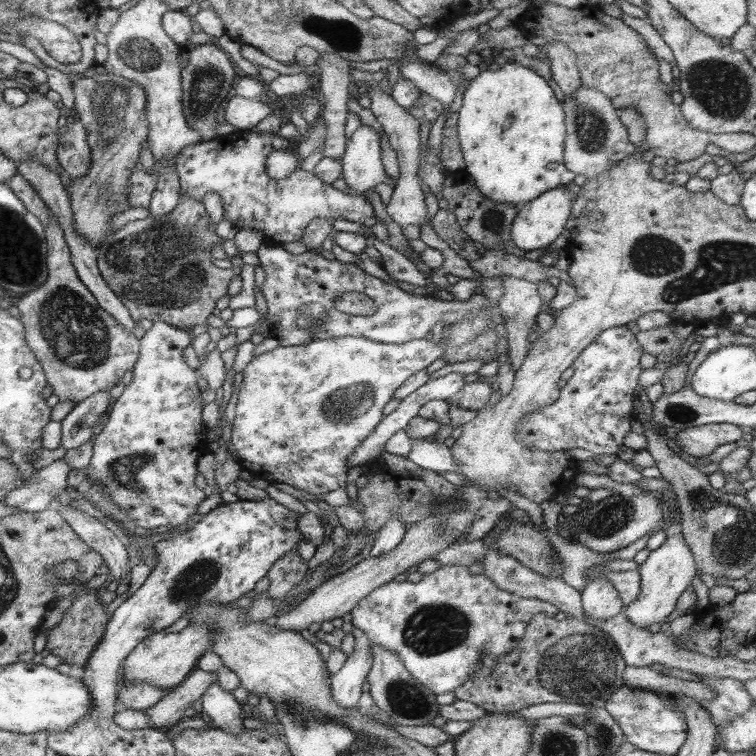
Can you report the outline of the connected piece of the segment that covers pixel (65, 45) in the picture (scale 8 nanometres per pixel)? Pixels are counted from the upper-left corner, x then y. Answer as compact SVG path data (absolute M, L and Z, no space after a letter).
M25 18L11 24L15 30L23 30L31 36L35 36L49 56L53 56L61 64L75 64L81 60L83 50L73 30L67 26L49 22L49 20L37 20L37 18Z

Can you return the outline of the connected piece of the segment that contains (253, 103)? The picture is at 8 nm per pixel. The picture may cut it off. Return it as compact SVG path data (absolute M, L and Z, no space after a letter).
M233 96L223 110L225 122L243 130L251 130L253 126L257 126L263 118L267 118L271 114L271 106L259 102L259 100L251 100L251 98L243 98L243 96Z

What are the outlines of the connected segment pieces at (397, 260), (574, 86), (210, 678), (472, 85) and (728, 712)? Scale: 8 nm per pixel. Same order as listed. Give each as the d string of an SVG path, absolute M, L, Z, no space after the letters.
M373 236L373 240L369 238L367 242L379 252L379 256L381 256L381 266L383 266L385 274L387 274L391 280L401 282L401 284L409 284L409 286L415 286L415 288L427 288L427 286L431 284L431 280L429 280L427 276L423 276L423 274L417 270L417 266L415 266L409 258L405 258L403 254L395 252L395 250L389 248L387 244L381 244L379 240L375 240L375 236Z
M553 42L547 48L547 56L551 58L553 82L565 94L565 98L573 98L583 84L579 70L577 70L577 64L575 64L573 52L565 44Z
M193 670L177 690L171 690L157 702L157 706L151 706L145 710L145 714L151 718L151 728L159 732L167 732L171 726L183 720L183 712L199 700L211 684L217 684L219 676L215 672L203 672L203 670Z
M513 60L503 66L485 68L465 88L461 106L457 110L457 136L465 160L465 172L475 180L479 194L495 204L507 204L521 208L535 200L547 190L555 190L557 184L567 186L575 174L563 164L563 142L565 142L565 112L559 100L555 100L549 84Z
M701 678L701 682L717 694L711 702L703 700L703 708L711 714L711 722L717 730L723 722L741 716L751 708L751 698L741 682L729 678Z

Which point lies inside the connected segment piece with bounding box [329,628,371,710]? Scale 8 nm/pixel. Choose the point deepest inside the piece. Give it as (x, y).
(347, 681)

